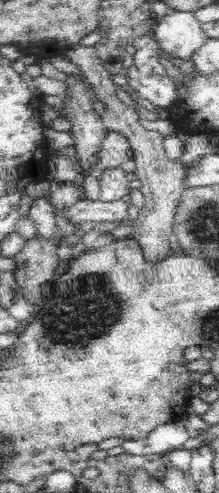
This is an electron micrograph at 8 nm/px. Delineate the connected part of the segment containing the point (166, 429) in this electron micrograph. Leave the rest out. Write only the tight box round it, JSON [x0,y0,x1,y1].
[121,418,189,455]

